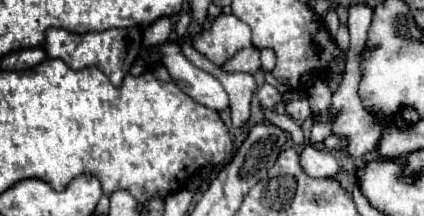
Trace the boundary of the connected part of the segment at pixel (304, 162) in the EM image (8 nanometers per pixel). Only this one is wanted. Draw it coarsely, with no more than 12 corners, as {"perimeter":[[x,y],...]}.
{"perimeter":[[307,145],[301,167],[311,177],[339,173],[337,159],[329,151]]}

